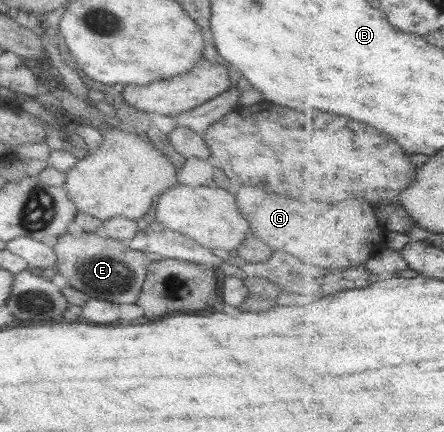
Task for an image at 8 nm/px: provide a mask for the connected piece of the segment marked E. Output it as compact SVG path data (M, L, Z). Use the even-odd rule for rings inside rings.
M83 225L83 231L78 236L65 232L50 247L56 256L54 268L75 290L87 294L88 298L118 305L136 302L148 271L149 261L144 252L133 250L127 242L111 239L88 225Z

